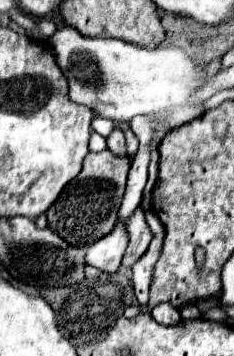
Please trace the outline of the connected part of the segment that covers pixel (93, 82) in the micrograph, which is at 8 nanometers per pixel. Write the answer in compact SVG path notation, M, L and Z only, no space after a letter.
M73 27L57 29L49 37L49 45L53 47L55 59L69 81L69 99L91 107L95 115L109 117L119 123L131 121L135 115L159 115L159 111L167 113L169 119L165 125L159 125L153 145L165 131L203 115L203 105L191 105L189 97L213 77L213 71L195 65L181 49L147 49L115 37L85 37Z

